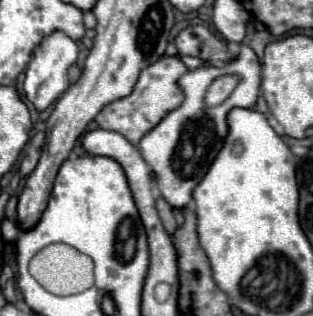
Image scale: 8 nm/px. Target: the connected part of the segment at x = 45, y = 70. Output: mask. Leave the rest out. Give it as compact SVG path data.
M55 30L49 36L45 36L33 50L31 60L27 64L25 70L25 82L23 82L23 90L27 100L31 100L35 104L35 108L41 112L45 110L49 104L53 104L67 88L69 88L69 78L67 78L67 70L71 64L75 64L79 54L77 42L71 40L65 32Z

